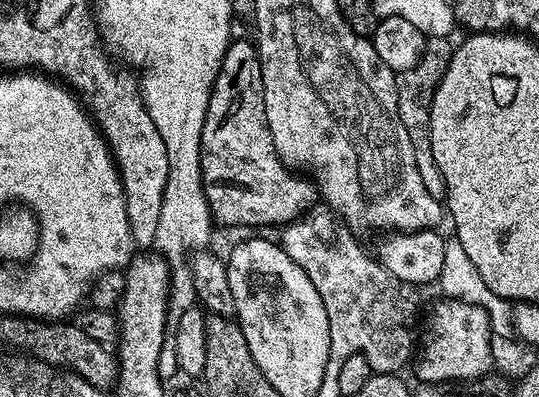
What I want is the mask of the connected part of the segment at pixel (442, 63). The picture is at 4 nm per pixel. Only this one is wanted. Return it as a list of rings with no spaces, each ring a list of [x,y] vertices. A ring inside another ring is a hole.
[[[430,37],[425,42],[425,53],[407,71],[397,74],[397,106],[403,123],[409,128],[409,134],[415,147],[415,163],[419,167],[419,175],[423,184],[431,194],[431,199],[439,202],[445,200],[445,180],[435,163],[435,155],[431,155],[431,143],[429,142],[429,116],[431,115],[431,103],[439,83],[443,79],[443,71],[447,71],[447,63],[451,59],[455,48],[454,42],[449,37]]]

